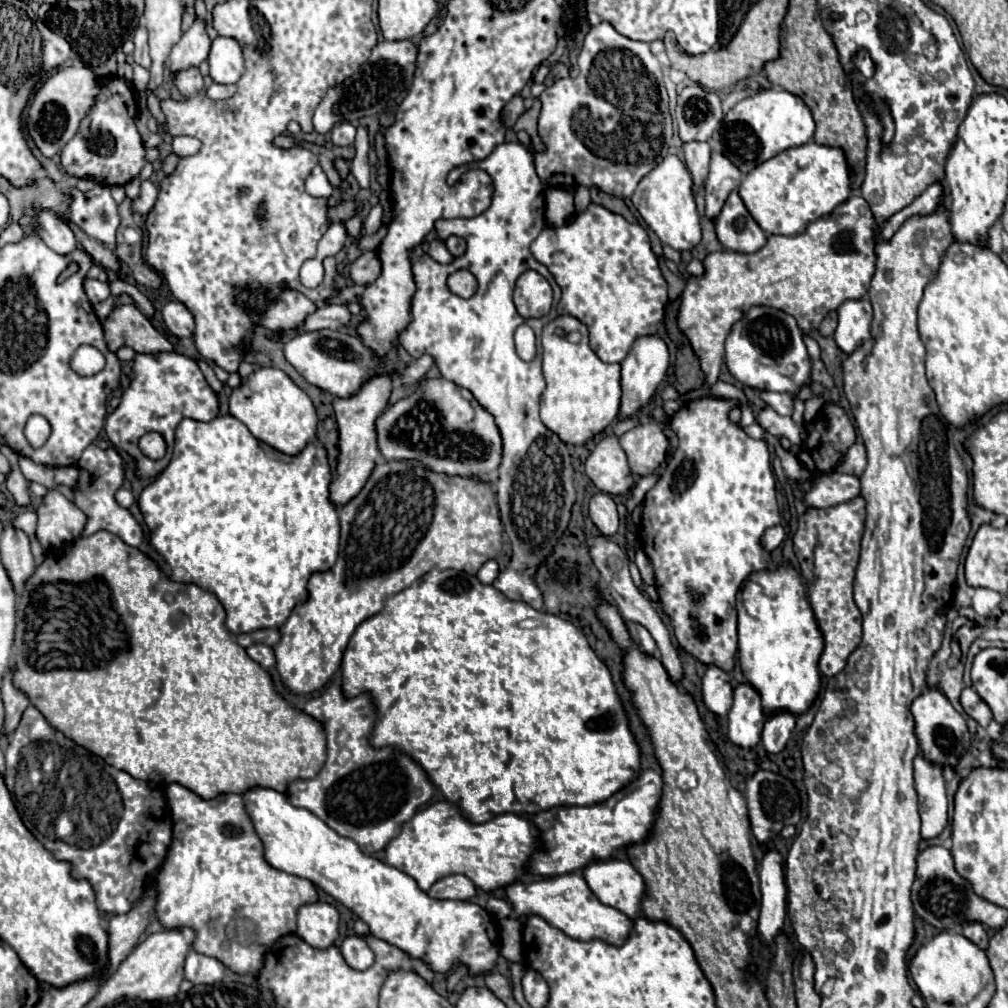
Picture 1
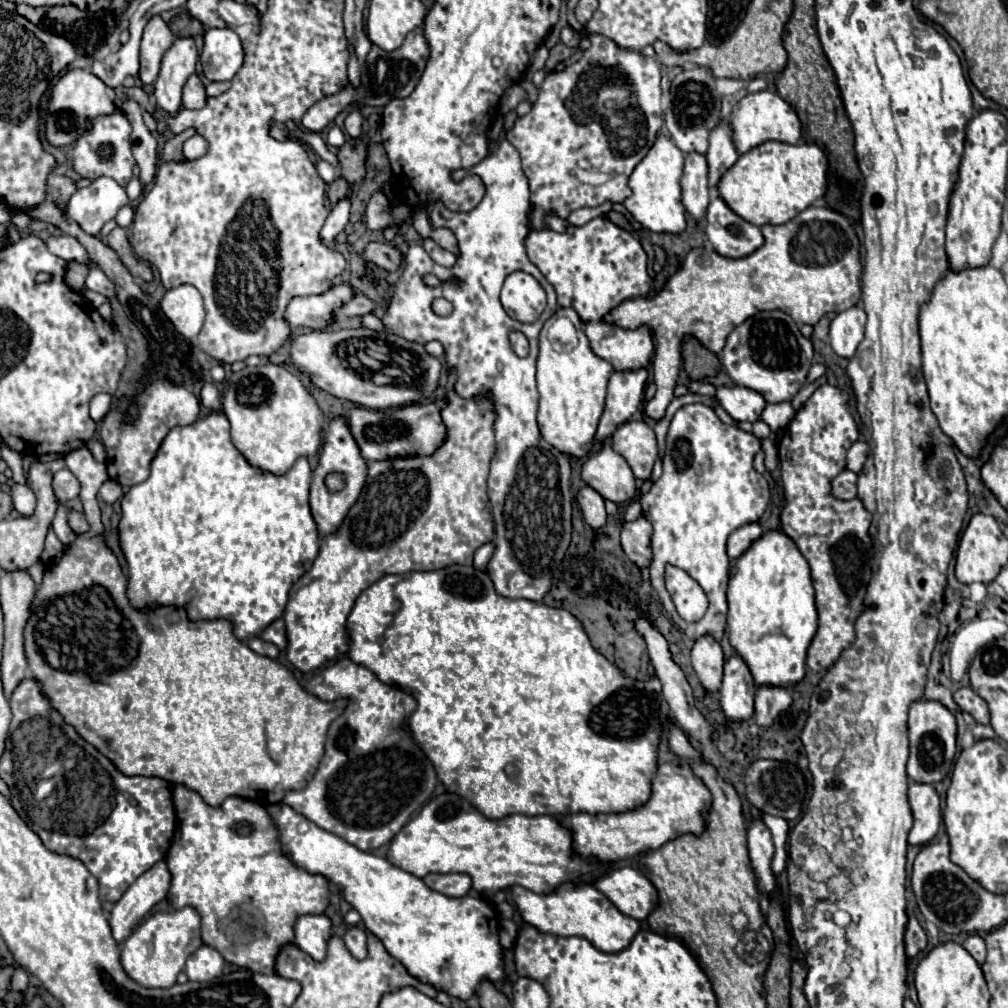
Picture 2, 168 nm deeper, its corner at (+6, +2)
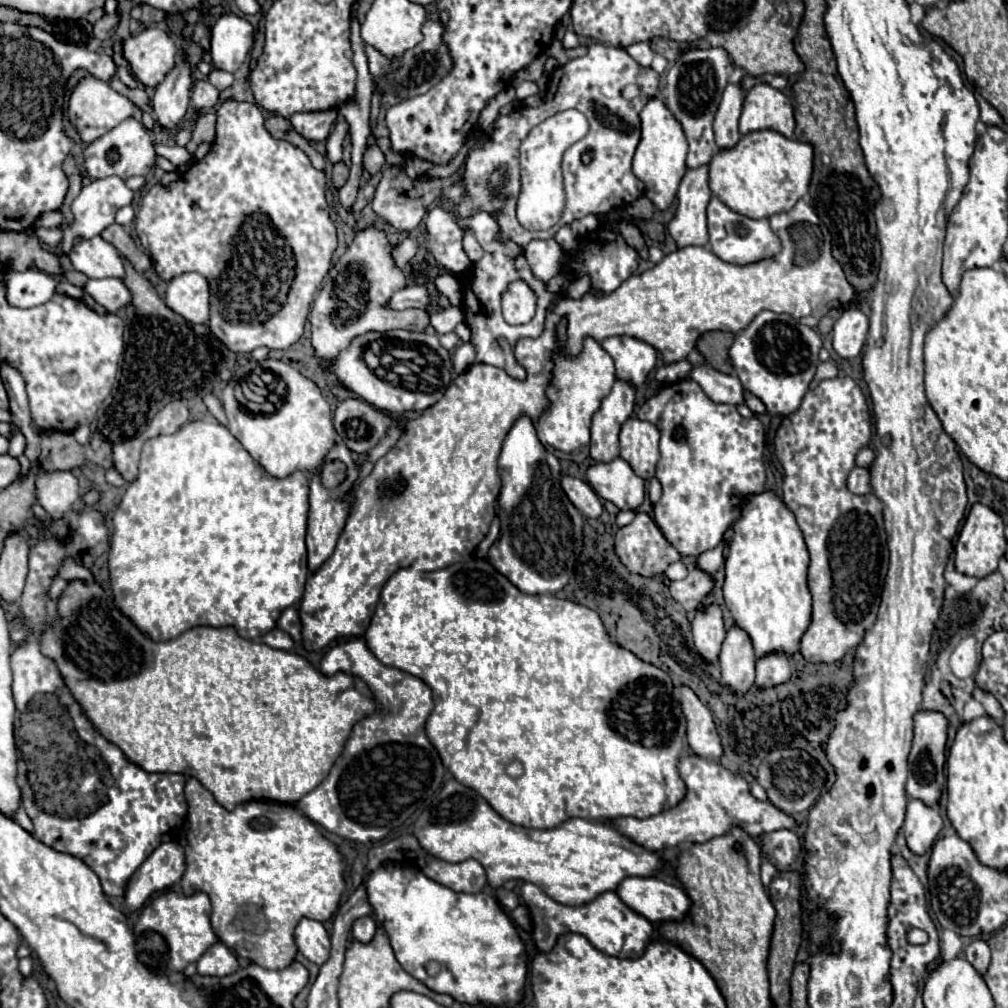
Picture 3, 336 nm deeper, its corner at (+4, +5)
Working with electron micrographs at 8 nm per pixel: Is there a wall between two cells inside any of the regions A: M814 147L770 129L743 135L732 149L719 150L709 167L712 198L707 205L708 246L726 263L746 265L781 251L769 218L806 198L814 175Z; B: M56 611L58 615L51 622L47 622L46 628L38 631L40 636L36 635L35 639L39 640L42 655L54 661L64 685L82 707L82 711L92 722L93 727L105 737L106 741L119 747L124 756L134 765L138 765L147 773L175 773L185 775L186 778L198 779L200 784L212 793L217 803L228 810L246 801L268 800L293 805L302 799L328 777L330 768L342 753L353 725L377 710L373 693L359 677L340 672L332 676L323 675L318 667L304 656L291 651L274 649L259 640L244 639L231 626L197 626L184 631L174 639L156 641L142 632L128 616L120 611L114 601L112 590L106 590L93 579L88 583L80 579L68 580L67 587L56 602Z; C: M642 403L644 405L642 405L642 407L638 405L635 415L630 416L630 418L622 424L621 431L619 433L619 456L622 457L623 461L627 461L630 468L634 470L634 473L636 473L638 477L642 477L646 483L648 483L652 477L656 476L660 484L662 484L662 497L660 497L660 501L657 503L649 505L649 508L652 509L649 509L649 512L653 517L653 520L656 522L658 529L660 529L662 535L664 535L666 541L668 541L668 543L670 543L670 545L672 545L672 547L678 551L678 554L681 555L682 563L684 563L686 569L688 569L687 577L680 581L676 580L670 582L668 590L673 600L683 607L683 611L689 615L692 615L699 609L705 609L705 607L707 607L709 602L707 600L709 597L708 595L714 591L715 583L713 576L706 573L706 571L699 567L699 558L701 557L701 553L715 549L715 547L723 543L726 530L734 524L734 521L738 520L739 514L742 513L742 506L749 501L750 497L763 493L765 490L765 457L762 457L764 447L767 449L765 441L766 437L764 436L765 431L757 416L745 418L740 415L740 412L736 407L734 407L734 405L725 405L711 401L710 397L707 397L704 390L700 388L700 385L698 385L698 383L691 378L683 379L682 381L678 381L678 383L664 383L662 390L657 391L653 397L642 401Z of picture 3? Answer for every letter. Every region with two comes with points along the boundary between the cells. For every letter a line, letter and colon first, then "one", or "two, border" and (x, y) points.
A: two, border (713, 196), (717, 196), (727, 206), (741, 214), (751, 218), (768, 218)
B: one
C: two, border (635, 413), (639, 418), (649, 420), (659, 432), (659, 458), (654, 469), (655, 475)

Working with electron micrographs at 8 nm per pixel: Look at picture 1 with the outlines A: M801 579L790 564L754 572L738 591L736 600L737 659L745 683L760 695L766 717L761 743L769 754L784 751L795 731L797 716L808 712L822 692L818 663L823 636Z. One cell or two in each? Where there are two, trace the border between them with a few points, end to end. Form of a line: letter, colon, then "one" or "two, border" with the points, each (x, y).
A: two, border (796, 716), (782, 710), (766, 717)

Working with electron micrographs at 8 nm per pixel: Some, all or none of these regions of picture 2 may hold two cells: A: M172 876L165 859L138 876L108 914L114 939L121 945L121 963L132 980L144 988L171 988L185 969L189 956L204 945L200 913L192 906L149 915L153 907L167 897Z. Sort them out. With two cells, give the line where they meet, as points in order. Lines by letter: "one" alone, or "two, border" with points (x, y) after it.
A: two, border (149, 915), (134, 929), (120, 944)

